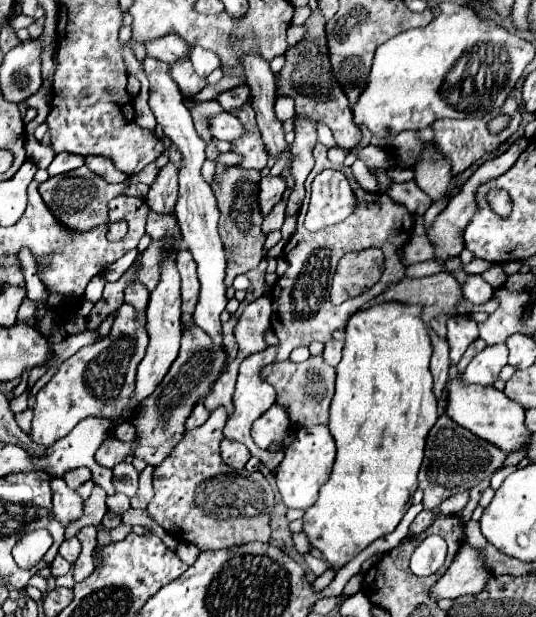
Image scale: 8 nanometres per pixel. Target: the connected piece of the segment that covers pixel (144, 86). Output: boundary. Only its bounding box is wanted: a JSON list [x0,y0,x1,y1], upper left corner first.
[133,70,157,130]

